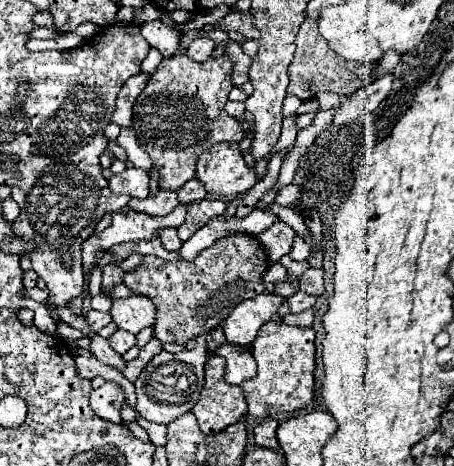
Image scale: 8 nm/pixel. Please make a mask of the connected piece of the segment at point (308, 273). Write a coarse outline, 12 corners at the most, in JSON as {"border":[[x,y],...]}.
{"border":[[309,268],[299,276],[301,290],[323,294],[323,268]]}

